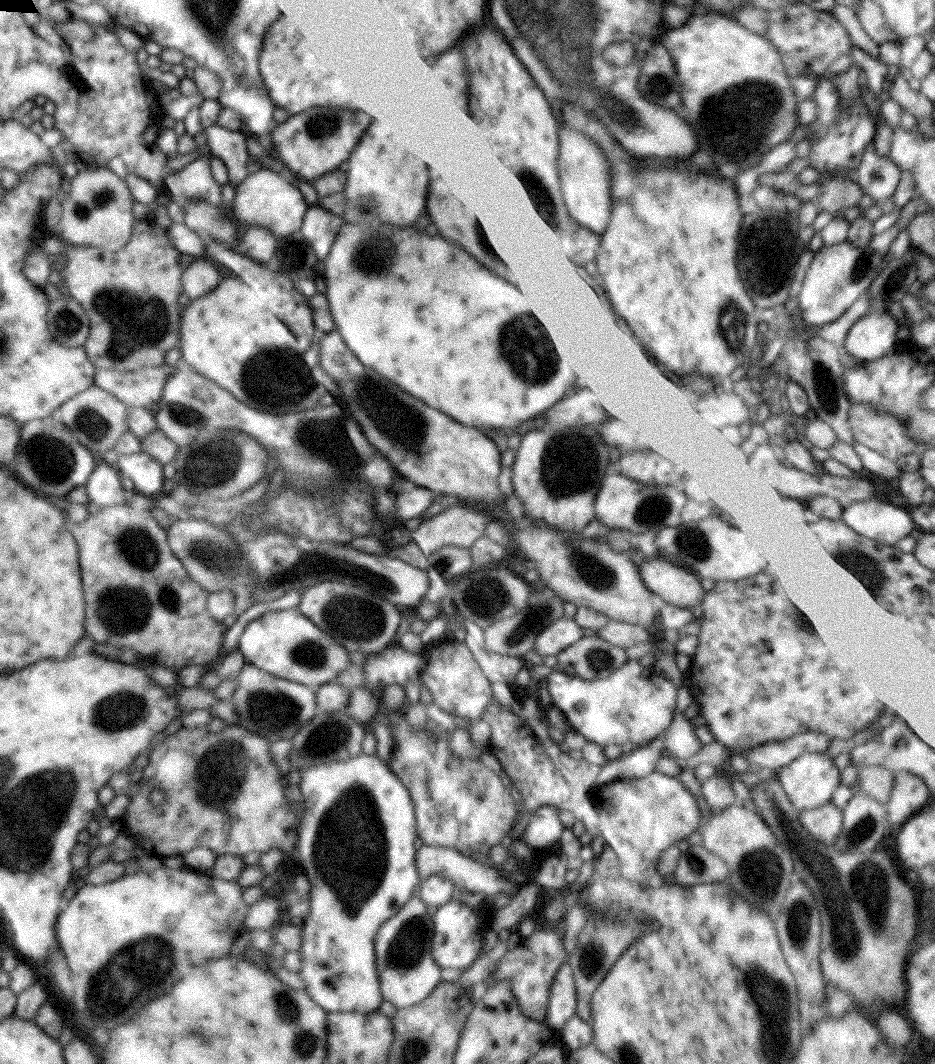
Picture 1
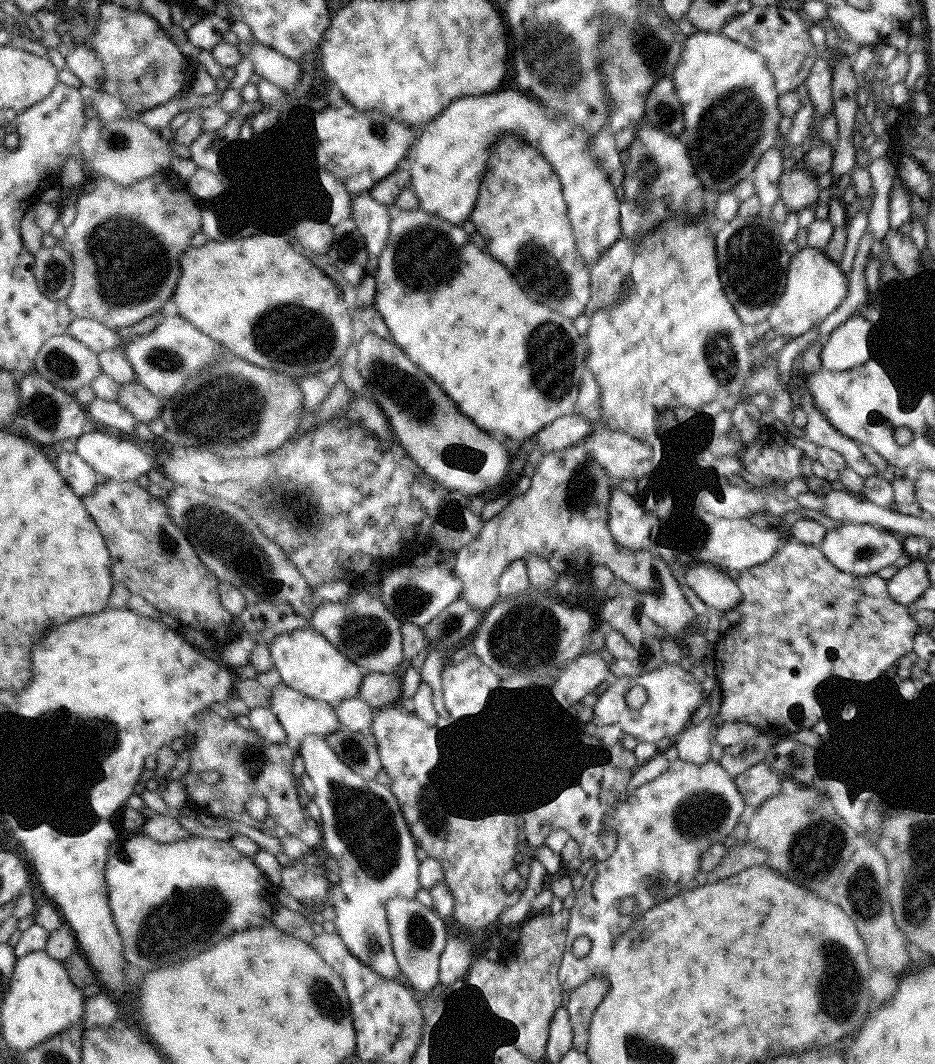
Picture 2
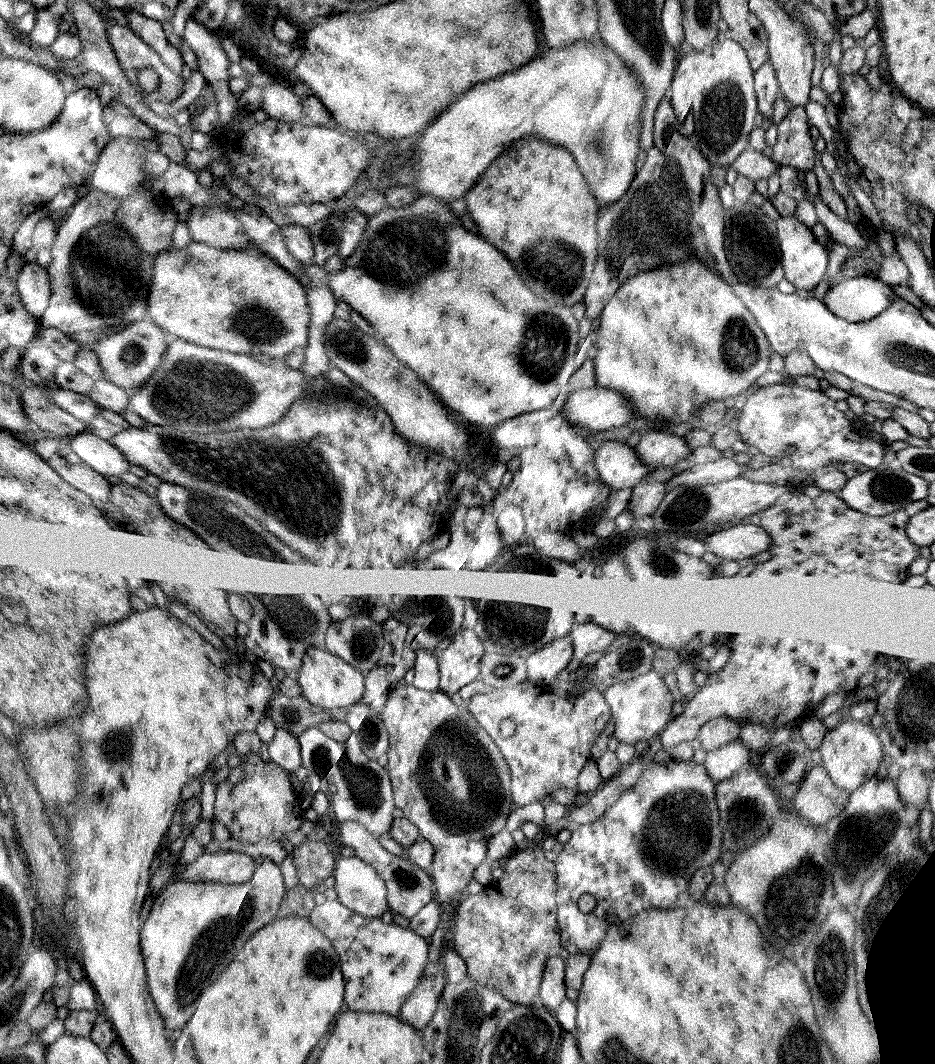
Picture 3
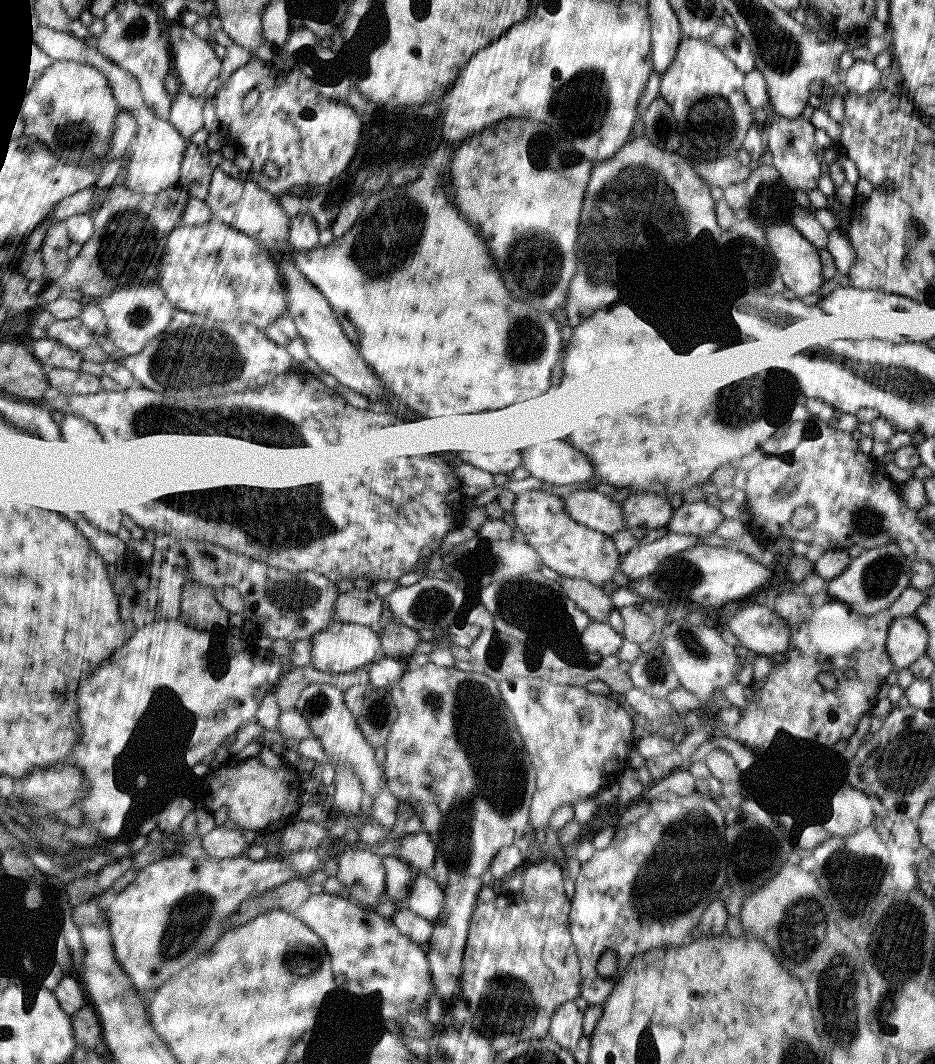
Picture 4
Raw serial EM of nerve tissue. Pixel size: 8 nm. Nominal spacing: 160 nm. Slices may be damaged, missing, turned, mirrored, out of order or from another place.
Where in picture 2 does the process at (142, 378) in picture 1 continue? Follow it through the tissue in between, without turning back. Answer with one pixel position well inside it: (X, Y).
(98, 338)

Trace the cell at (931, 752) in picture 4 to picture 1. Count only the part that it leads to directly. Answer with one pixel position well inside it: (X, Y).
(909, 797)

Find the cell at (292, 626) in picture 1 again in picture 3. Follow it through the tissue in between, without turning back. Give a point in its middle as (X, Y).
(326, 681)

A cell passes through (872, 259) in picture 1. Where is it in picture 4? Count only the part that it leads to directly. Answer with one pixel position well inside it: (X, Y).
(799, 262)

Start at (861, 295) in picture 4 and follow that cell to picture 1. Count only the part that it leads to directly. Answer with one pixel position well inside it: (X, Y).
(873, 337)

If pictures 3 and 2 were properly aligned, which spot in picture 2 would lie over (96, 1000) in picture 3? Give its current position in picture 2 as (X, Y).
(51, 912)

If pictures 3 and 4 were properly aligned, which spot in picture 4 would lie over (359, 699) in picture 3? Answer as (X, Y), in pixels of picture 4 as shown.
(368, 651)

